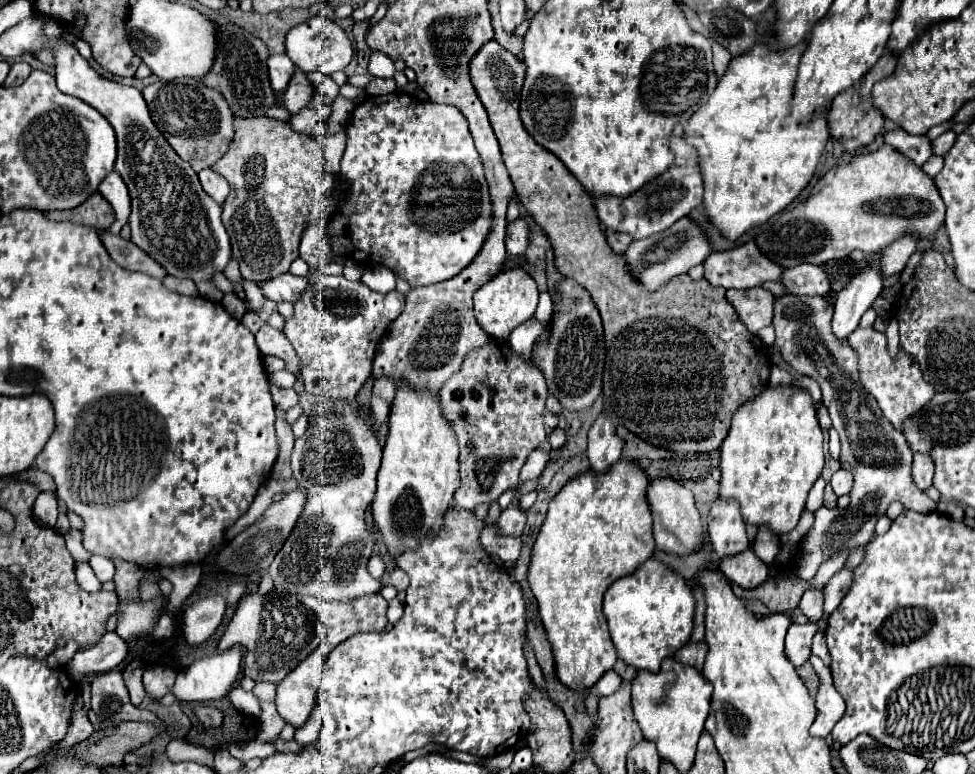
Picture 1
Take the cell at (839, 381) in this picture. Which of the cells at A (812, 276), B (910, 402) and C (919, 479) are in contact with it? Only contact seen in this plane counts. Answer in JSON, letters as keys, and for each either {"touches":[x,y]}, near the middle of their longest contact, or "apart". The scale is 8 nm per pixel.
{"A":{"touches":[806,295]},"B":{"touches":[867,392]},"C":{"touches":[911,476]}}

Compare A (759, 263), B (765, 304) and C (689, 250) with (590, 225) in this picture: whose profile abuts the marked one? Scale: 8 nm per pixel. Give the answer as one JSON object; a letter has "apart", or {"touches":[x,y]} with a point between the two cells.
{"A":{"touches":[714,285]},"B":{"touches":[738,315]},"C":{"touches":[641,284]}}

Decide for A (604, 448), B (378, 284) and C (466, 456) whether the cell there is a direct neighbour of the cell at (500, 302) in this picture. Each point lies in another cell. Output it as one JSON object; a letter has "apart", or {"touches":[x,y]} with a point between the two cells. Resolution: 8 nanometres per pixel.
{"A":"apart","B":"apart","C":{"touches":[498,339]}}

